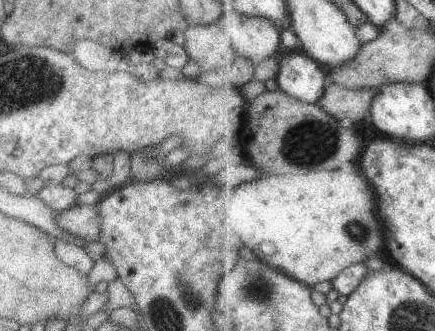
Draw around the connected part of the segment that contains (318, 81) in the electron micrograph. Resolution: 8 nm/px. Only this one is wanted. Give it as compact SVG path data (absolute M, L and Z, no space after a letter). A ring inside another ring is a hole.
M302 50L282 53L277 83L279 89L298 101L318 104L327 91L330 79L316 59Z

